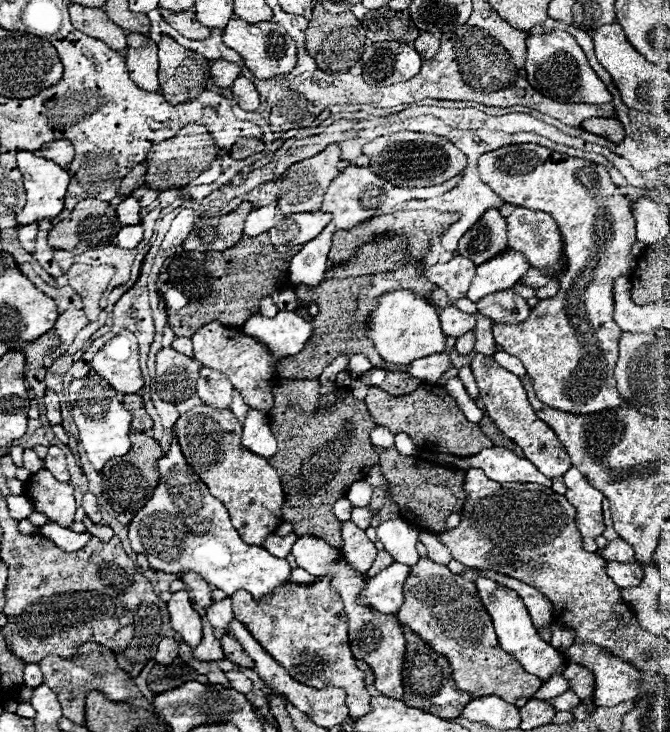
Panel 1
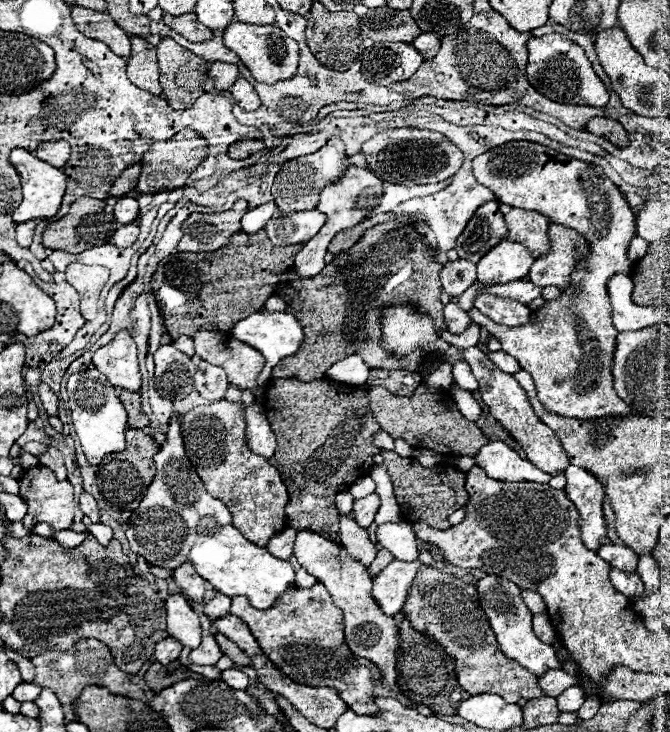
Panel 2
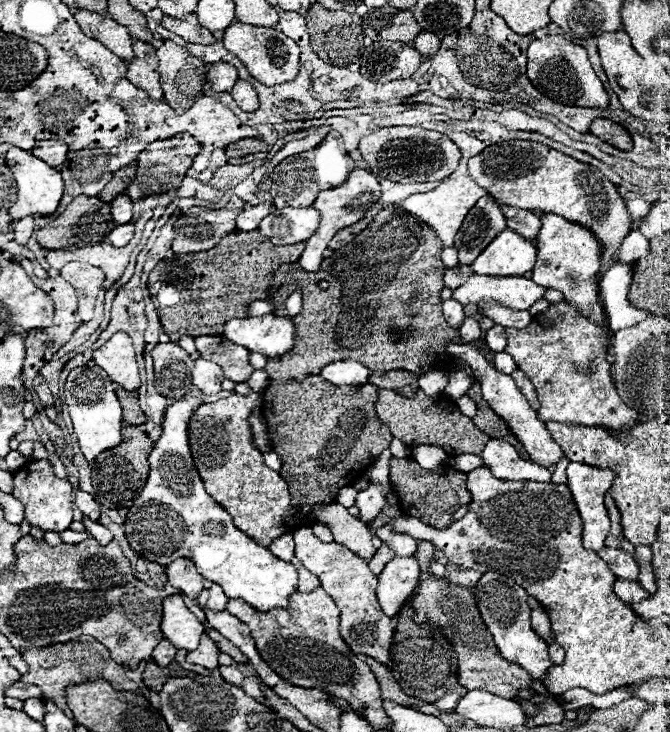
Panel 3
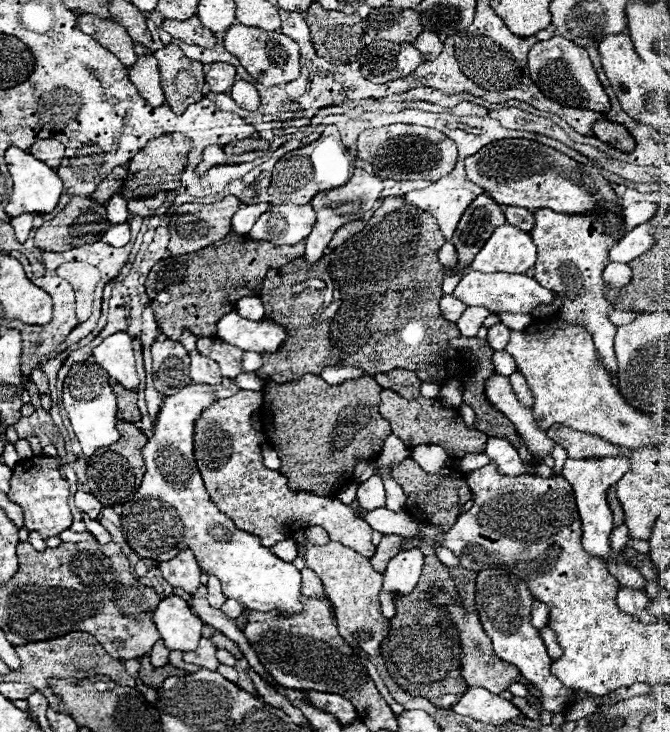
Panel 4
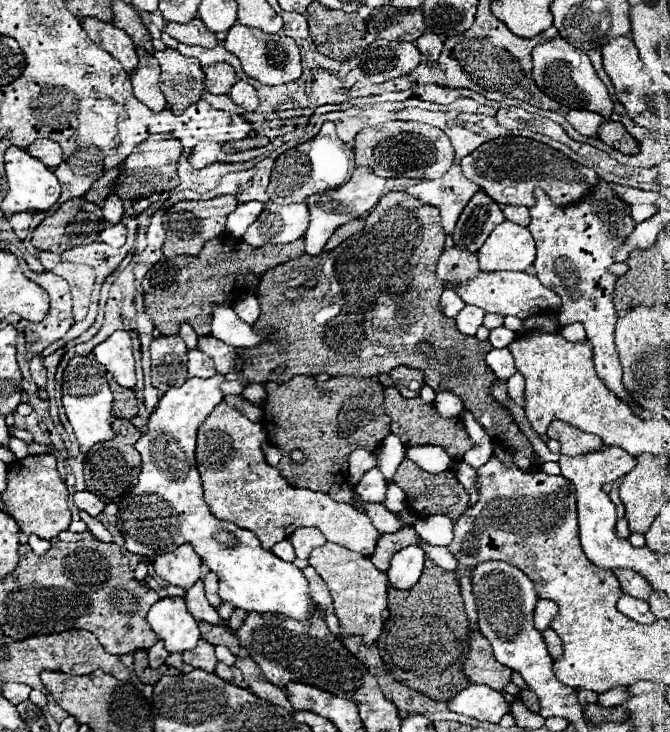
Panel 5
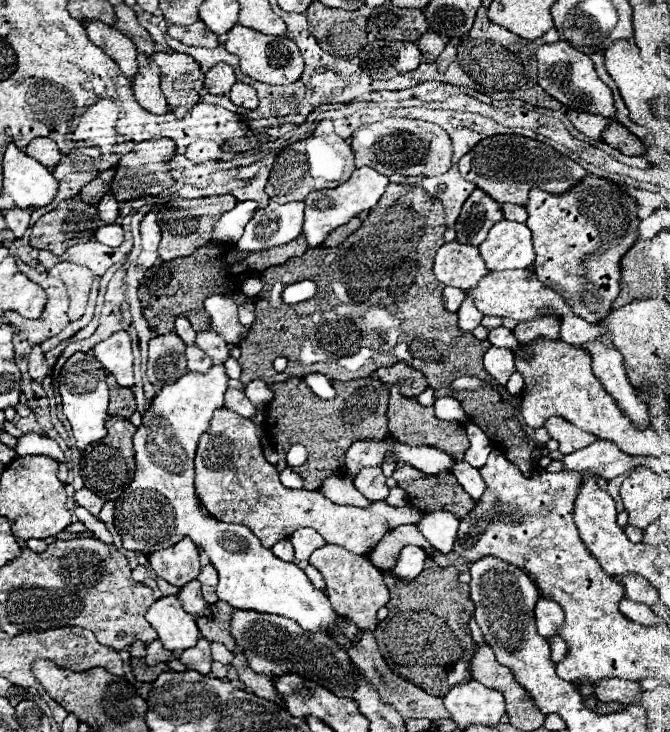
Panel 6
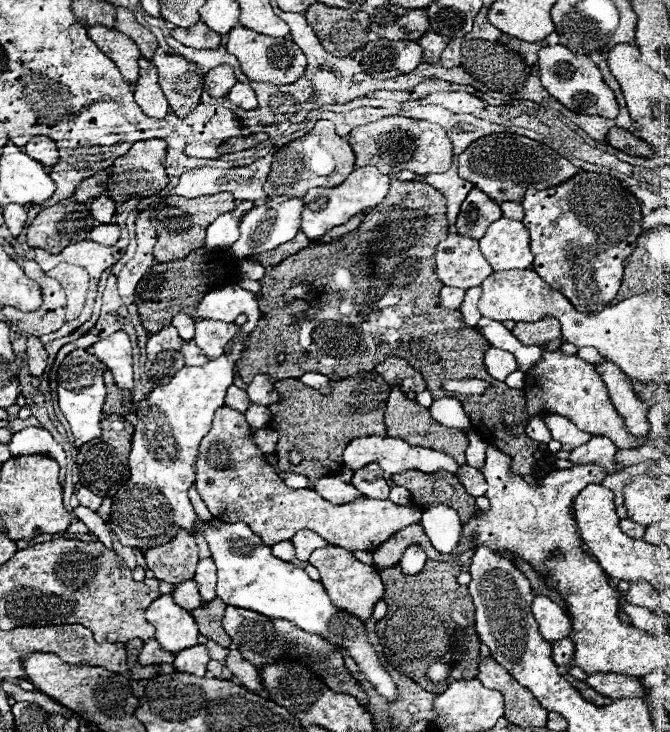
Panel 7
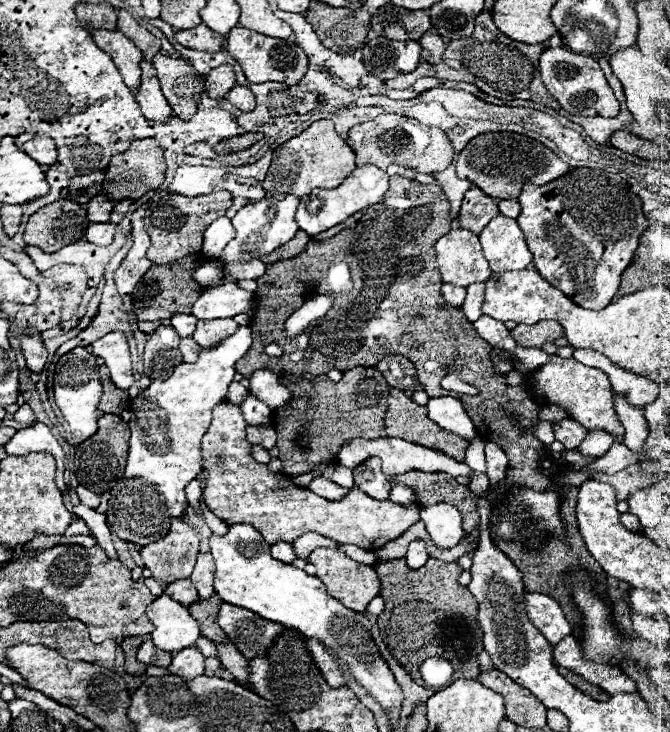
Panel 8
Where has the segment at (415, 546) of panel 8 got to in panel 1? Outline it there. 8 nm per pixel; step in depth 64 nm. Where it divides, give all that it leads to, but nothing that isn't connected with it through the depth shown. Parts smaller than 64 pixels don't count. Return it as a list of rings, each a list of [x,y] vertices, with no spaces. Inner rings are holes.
[[[394,562],[374,578],[368,578],[358,596],[358,604],[378,608],[382,614],[396,614],[404,602],[402,586],[408,578],[408,572],[410,566]]]

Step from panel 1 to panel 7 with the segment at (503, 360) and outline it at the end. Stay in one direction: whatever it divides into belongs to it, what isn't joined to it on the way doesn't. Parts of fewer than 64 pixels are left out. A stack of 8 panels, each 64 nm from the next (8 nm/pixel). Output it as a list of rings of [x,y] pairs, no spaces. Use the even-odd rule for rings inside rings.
[[[490,348],[486,352],[486,358],[484,358],[484,364],[488,368],[488,372],[498,378],[498,380],[506,380],[508,374],[512,374],[516,368],[516,358],[514,354],[506,352],[506,350],[500,350],[500,348]]]

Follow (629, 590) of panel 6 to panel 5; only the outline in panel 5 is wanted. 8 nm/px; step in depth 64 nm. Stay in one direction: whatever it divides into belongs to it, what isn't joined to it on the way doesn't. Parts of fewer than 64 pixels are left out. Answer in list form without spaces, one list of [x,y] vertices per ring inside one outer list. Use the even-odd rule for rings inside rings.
[[[616,570],[614,576],[620,580],[620,586],[626,594],[636,596],[640,600],[648,600],[650,598],[650,584],[636,572],[628,572],[628,570]]]

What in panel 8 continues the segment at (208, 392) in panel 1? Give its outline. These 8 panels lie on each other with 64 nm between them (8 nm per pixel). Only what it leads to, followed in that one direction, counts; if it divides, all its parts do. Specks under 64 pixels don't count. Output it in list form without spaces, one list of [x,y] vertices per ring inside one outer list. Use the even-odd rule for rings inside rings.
[[[182,338],[180,340],[180,352],[184,356],[184,362],[192,362],[192,360],[198,360],[200,346],[192,338]]]

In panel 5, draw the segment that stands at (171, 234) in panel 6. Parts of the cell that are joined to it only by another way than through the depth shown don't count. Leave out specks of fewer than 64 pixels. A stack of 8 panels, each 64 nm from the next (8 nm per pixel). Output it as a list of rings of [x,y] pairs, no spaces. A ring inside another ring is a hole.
[[[218,196],[214,200],[182,200],[174,204],[164,214],[164,228],[166,228],[166,242],[162,246],[162,252],[172,258],[180,254],[196,254],[204,244],[212,238],[220,238],[226,230],[226,218],[232,214],[238,206],[236,196]]]

